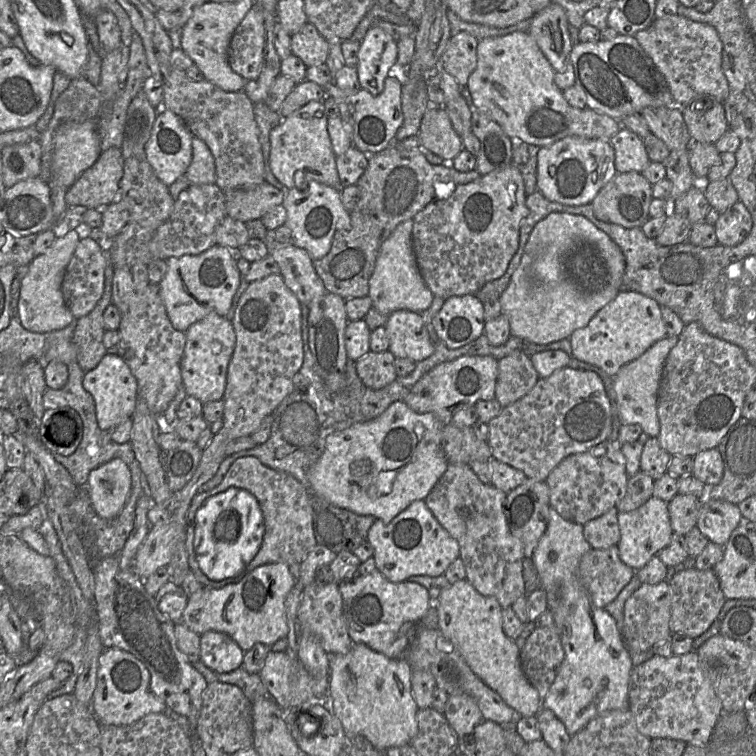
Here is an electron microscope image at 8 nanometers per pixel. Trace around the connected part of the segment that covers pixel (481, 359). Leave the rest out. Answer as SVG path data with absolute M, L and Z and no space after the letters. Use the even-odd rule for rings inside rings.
M462 355L443 362L426 372L403 399L417 413L433 413L445 425L462 407L475 405L480 400L495 399L498 360L491 356Z

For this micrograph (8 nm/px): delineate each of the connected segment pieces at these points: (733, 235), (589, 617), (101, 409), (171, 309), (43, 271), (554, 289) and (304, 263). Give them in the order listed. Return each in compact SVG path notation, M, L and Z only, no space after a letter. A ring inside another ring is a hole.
M738 200L719 215L714 227L718 244L734 246L750 233L752 217L746 206Z
M550 506L547 529L532 555L564 649L564 659L541 708L553 711L571 737L602 713L629 709L629 683L634 667L614 618L594 605L581 583L580 560L591 549L583 531L583 525L565 520Z
M106 352L94 369L85 372L83 387L94 399L100 429L108 431L125 419L132 418L137 401L137 380L127 363L117 353Z
M214 245L198 255L170 257L165 260L167 272L159 283L158 290L174 329L185 332L210 313L223 317L227 315L241 281L235 256L232 250Z
M72 229L63 236L56 237L53 244L43 254L36 256L23 272L18 316L26 330L38 333L51 332L63 329L77 320L65 305L61 285L66 267L82 237L81 229Z
M552 212L541 219L532 229L524 253L516 270L513 272L507 288L499 297L501 314L504 314L510 325L512 336L526 339L536 344L549 344L569 338L573 331L585 327L594 315L615 298L622 289L625 271L625 256L621 248L611 237L582 215L568 212ZM579 246L592 247L605 267L605 284L597 289L582 288L569 274L567 260Z
M268 231L263 242L267 246L268 255L278 264L285 285L300 304L308 306L314 299L327 293L307 251L292 243L276 241L274 231Z

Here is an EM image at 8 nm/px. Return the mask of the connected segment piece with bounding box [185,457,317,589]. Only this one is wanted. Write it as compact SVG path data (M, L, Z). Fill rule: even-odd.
M254 457L237 459L229 468L221 483L214 489L198 493L192 500L187 513L187 535L186 551L188 554L188 565L194 573L195 578L205 588L220 589L239 581L212 581L200 570L196 560L196 549L194 547L194 520L197 510L210 497L224 492L230 487L247 490L257 499L265 523L265 533L261 547L249 563L246 570L248 573L255 568L274 563L284 563L291 568L296 581L299 579L299 566L310 551L317 545L313 531L313 515L311 507L311 492L297 479L283 471L273 470L263 465Z

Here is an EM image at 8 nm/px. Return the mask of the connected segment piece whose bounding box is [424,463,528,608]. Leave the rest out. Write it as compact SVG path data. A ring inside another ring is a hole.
M449 464L425 498L427 507L457 540L469 583L483 596L494 597L502 608L511 607L526 594L522 542L510 531L506 516L507 493L483 483L467 464Z

